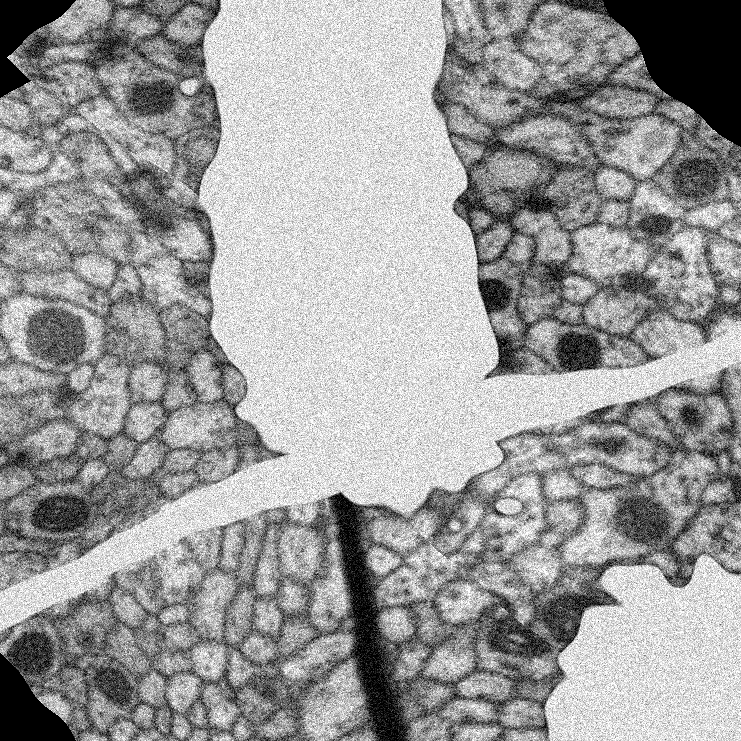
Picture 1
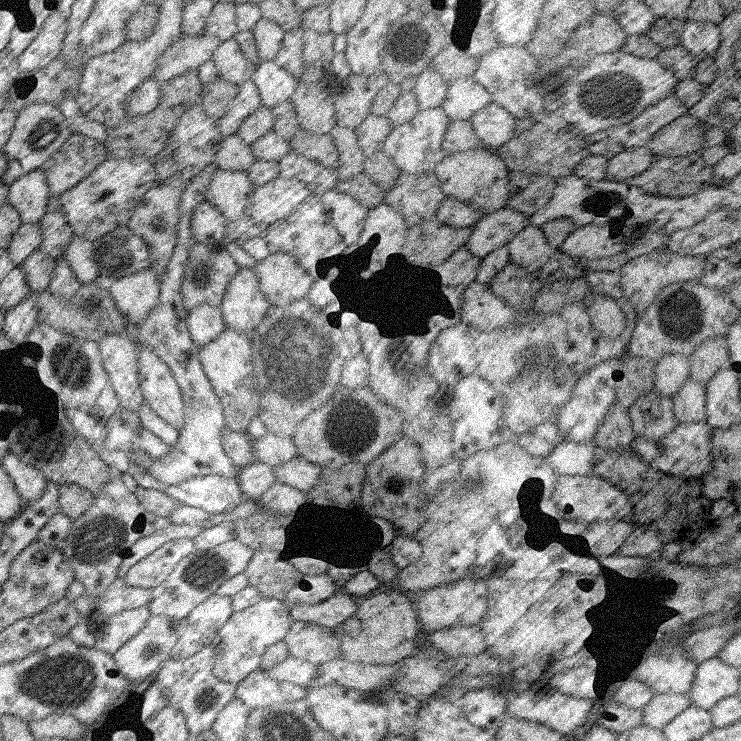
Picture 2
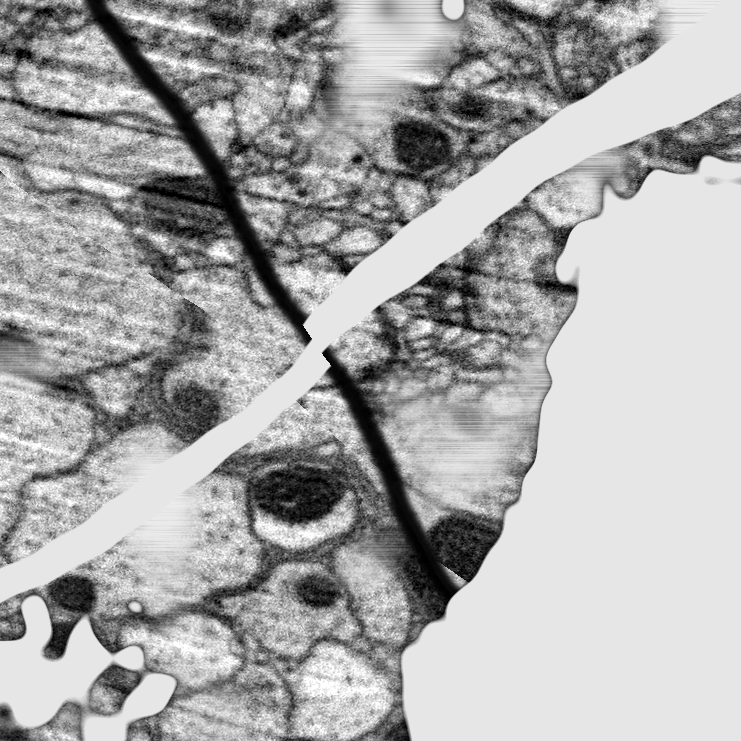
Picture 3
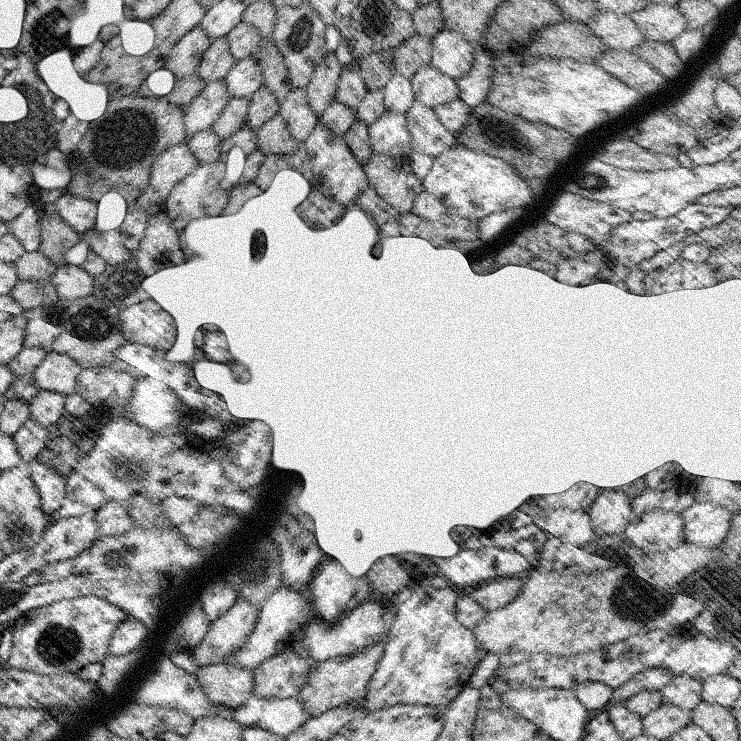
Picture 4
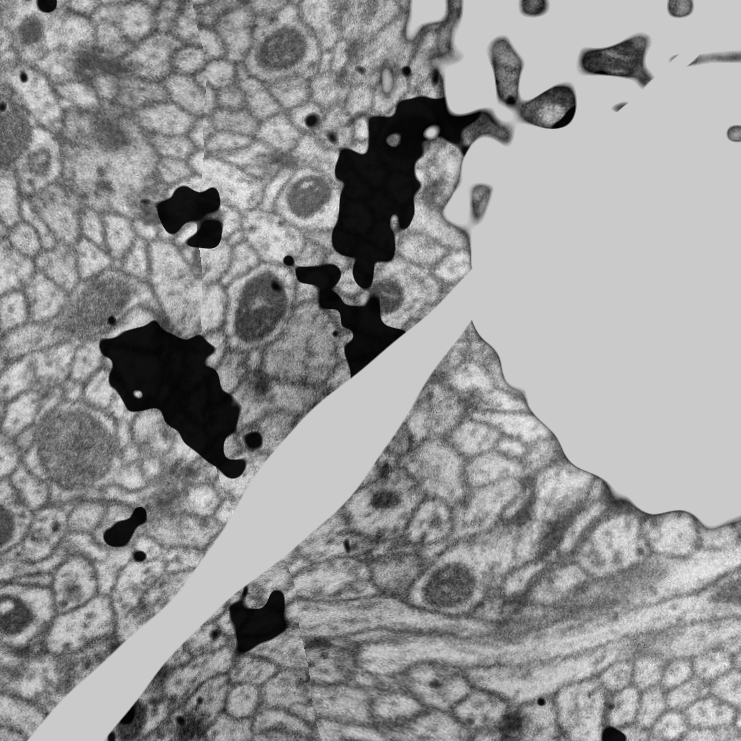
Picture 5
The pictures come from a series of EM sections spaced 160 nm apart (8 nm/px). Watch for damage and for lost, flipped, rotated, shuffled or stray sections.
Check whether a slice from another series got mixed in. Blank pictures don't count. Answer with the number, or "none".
3

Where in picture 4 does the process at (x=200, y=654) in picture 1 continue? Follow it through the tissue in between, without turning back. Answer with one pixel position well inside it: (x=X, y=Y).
(x=245, y=79)

